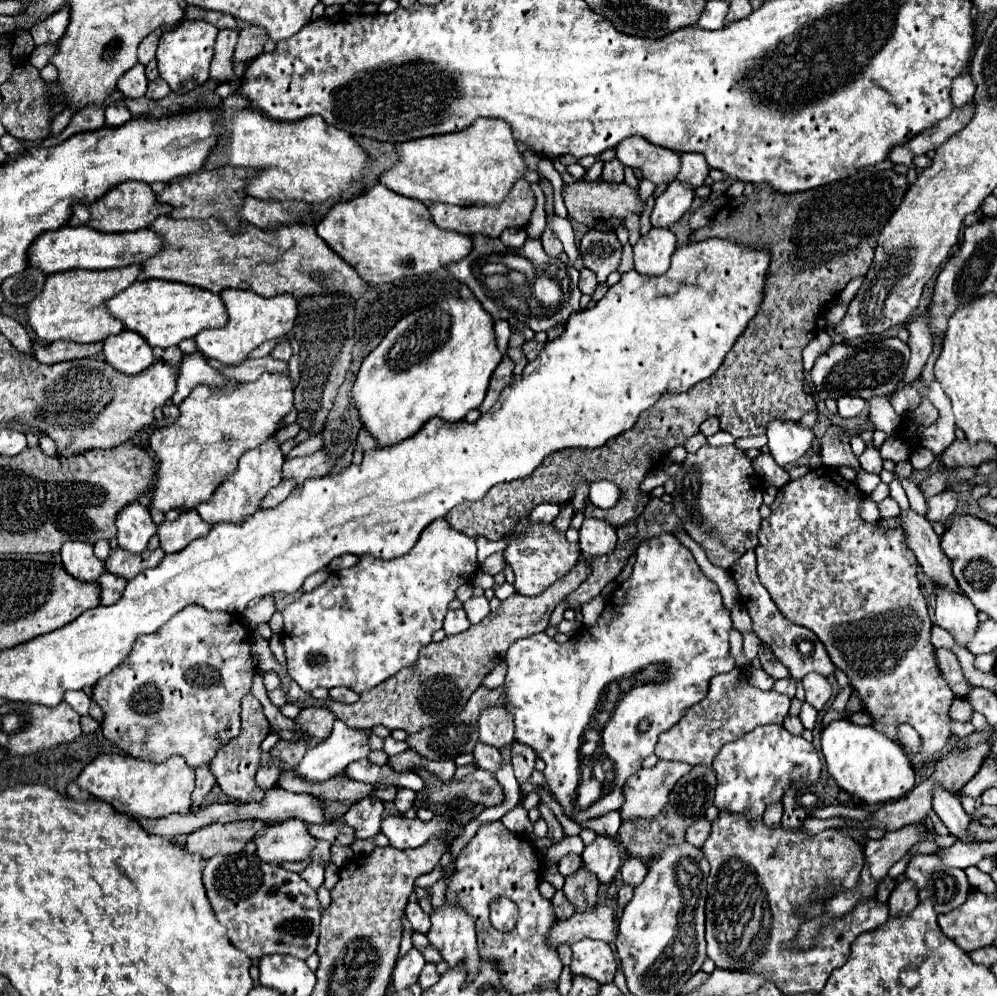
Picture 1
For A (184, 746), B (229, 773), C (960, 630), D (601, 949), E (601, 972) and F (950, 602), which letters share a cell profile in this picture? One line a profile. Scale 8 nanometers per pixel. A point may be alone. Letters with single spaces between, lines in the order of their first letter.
A
B
C F
D E

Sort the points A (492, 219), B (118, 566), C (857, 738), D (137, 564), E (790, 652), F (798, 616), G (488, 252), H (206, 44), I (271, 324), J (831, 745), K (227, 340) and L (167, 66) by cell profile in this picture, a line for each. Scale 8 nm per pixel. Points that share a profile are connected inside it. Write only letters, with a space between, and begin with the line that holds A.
A
B D
C J
E
F
G
H L
I K

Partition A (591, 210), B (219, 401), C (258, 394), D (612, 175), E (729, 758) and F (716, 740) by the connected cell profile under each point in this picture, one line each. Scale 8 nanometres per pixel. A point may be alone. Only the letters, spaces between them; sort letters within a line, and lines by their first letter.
A
B C
D
E
F

